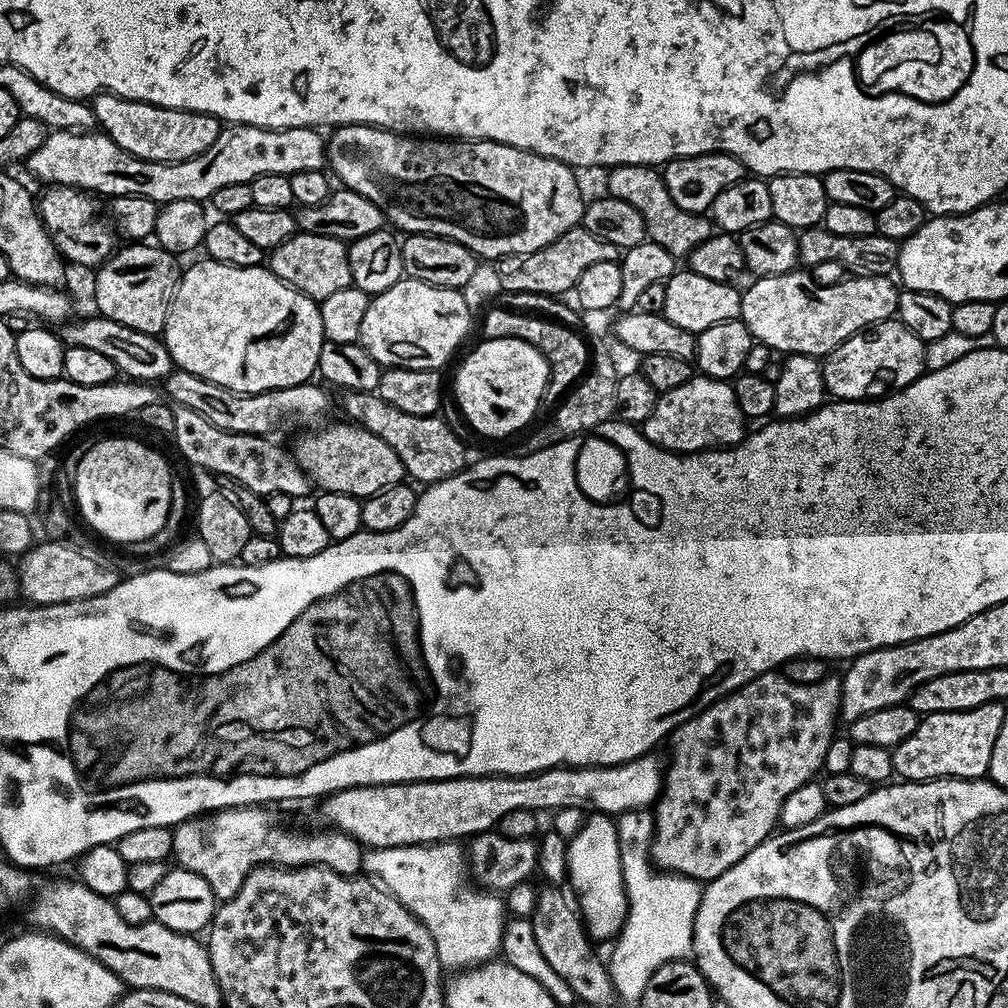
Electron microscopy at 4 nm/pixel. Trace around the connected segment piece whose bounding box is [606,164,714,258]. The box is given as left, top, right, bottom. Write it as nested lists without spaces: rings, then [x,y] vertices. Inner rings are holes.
[[[619,164],[617,168],[607,169],[608,188],[607,195],[622,198],[622,202],[630,202],[648,227],[647,239],[658,242],[665,250],[677,258],[687,257],[706,238],[714,235],[714,225],[707,215],[698,212],[687,212],[670,198],[670,190],[666,190],[663,175],[650,164]]]

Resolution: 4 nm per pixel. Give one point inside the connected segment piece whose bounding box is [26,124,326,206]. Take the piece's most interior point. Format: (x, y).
(88, 160)

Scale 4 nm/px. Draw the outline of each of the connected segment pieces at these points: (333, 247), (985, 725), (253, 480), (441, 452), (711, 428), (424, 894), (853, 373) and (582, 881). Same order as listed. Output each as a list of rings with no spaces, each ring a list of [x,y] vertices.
[[[298,230],[286,242],[282,242],[282,246],[271,249],[266,266],[283,284],[288,284],[317,302],[330,298],[330,294],[337,290],[353,287],[348,244],[338,238],[326,238],[326,234]]]
[[[991,700],[982,706],[974,706],[974,710],[923,717],[914,734],[891,749],[893,773],[904,782],[945,778],[979,780],[987,777],[994,742],[998,742],[998,730],[1002,730],[1005,714],[1005,705],[1001,701]]]
[[[171,405],[174,414],[174,437],[180,452],[196,468],[205,468],[208,472],[220,476],[224,480],[232,480],[235,485],[248,487],[262,497],[270,494],[290,494],[300,498],[310,489],[310,481],[306,473],[298,466],[295,455],[275,444],[275,439],[254,434],[238,434],[227,432],[202,418],[202,414],[194,414],[194,410],[186,410],[186,406]]]
[[[345,391],[343,396],[344,412],[348,415],[345,417],[351,423],[370,430],[370,434],[378,434],[378,438],[382,438],[382,442],[386,442],[386,446],[390,446],[398,458],[402,458],[405,473],[409,477],[413,476],[411,479],[417,485],[437,484],[439,480],[458,474],[466,466],[463,442],[446,421],[440,420],[439,415],[406,414],[396,406],[390,406],[390,402],[386,402],[376,392]]]
[[[693,374],[682,386],[657,395],[653,413],[642,423],[642,431],[651,444],[657,444],[665,452],[707,452],[710,448],[733,448],[746,435],[746,418],[738,410],[738,398],[734,398],[732,384],[715,380],[703,374]]]
[[[459,843],[407,844],[401,848],[374,848],[365,851],[363,871],[379,882],[395,900],[402,902],[430,930],[438,950],[441,969],[468,968],[501,951],[506,923],[506,905],[499,895],[474,886],[468,871],[466,852]]]
[[[896,318],[855,332],[823,357],[824,391],[836,400],[867,400],[905,388],[926,371],[924,346],[925,341],[919,340]]]
[[[608,814],[589,815],[578,830],[578,834],[570,837],[567,845],[566,884],[568,888],[572,887],[571,895],[578,905],[578,912],[587,934],[596,942],[608,939],[611,941],[619,936],[621,928],[624,927],[624,920],[628,917],[628,896],[624,892],[615,819]]]

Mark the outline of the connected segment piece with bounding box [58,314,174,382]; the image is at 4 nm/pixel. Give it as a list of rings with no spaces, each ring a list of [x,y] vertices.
[[[91,314],[85,320],[69,319],[59,325],[58,335],[67,347],[86,346],[90,350],[99,350],[104,357],[114,362],[117,373],[126,375],[136,382],[162,382],[174,370],[172,355],[160,336],[142,334],[142,330],[130,330],[122,322],[114,322],[99,314]]]

